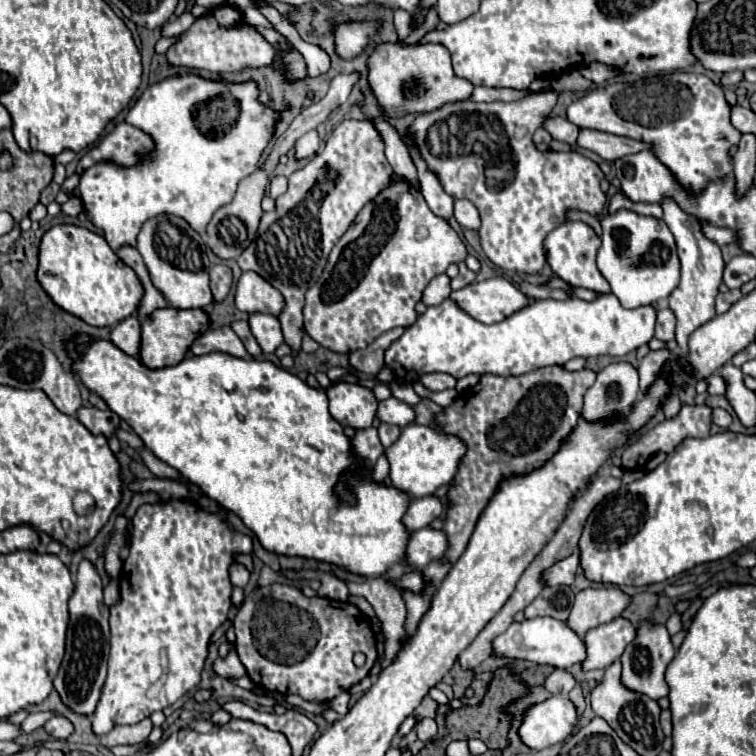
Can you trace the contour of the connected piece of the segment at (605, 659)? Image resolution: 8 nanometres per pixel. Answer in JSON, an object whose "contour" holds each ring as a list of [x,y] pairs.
{"contour":[[[616,617],[612,623],[604,623],[586,633],[584,641],[588,647],[588,659],[582,663],[584,669],[604,669],[622,657],[626,645],[636,639],[636,625],[624,617]]]}

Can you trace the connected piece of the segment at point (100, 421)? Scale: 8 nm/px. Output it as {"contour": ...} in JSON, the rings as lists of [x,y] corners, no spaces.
{"contour":[[[84,405],[76,411],[76,417],[90,433],[94,433],[94,435],[102,433],[104,437],[112,435],[116,425],[120,423],[120,417],[116,413],[112,413],[110,409],[100,411],[96,407],[84,407]]]}

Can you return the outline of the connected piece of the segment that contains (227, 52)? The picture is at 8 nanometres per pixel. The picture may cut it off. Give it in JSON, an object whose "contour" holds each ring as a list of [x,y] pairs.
{"contour":[[[222,5],[220,9],[212,11],[210,15],[200,17],[186,33],[180,35],[180,41],[176,45],[172,45],[166,51],[166,55],[172,65],[184,65],[184,67],[192,67],[192,69],[208,69],[208,71],[216,71],[216,73],[240,71],[244,67],[272,65],[282,59],[264,37],[260,37],[254,29],[250,29],[248,25],[242,23],[240,11],[230,5]]]}

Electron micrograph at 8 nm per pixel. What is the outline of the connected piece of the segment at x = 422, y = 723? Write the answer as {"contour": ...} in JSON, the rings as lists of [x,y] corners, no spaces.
{"contour":[[[424,717],[416,723],[416,733],[418,733],[418,739],[420,741],[430,741],[436,737],[436,721],[430,719],[430,717]]]}

